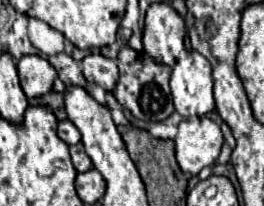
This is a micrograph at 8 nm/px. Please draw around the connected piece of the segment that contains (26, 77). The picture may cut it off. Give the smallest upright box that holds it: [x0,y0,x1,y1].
[16,56,56,98]

